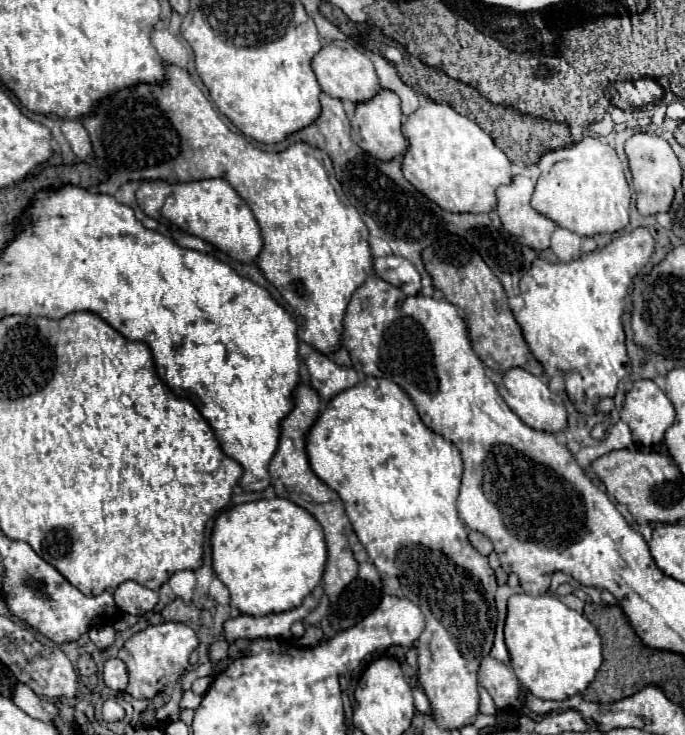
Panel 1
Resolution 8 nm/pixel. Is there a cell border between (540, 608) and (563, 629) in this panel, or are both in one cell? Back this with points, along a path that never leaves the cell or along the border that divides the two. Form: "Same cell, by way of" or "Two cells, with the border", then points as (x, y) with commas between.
Same cell, by way of (555, 611)

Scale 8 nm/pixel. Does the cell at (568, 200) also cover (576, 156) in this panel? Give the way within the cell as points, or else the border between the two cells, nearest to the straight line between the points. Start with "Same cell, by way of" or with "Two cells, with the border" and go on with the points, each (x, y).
Same cell, by way of (573, 178)

